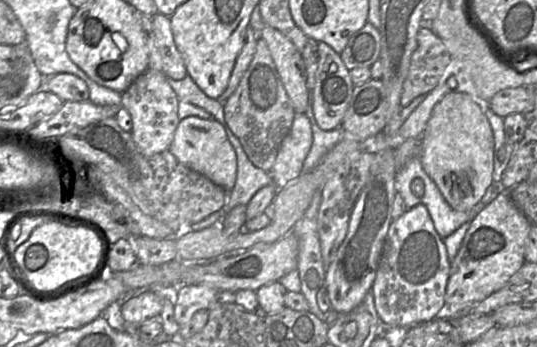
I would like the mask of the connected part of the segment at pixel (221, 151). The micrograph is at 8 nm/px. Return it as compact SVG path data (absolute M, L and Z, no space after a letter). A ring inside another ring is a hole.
M189 116L180 120L170 152L186 167L206 176L213 183L230 192L236 182L237 158L226 131L215 119L202 119Z

